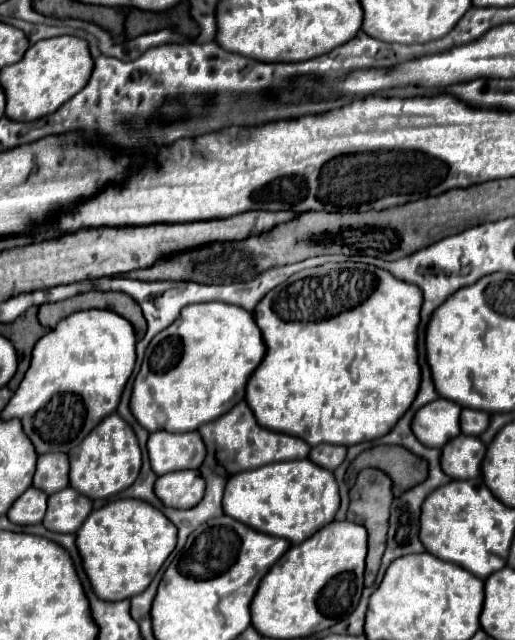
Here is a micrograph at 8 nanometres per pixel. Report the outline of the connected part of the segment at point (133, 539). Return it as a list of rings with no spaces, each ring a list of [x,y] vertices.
[[[137,498],[107,502],[99,510],[93,510],[77,530],[77,548],[95,594],[101,600],[113,602],[141,594],[151,584],[167,556],[175,550],[175,544],[177,528],[173,528],[173,522],[149,502]]]

